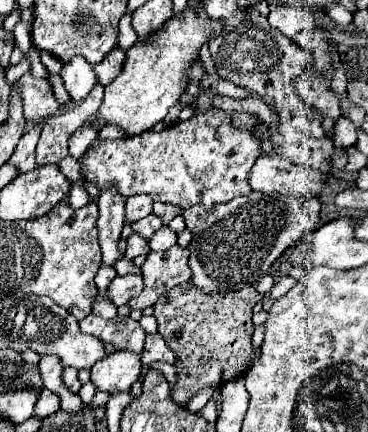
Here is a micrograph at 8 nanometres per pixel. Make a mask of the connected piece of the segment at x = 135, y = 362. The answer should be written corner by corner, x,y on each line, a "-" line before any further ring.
115,351
91,367
91,381
97,391
129,391
141,375
141,355
131,351

